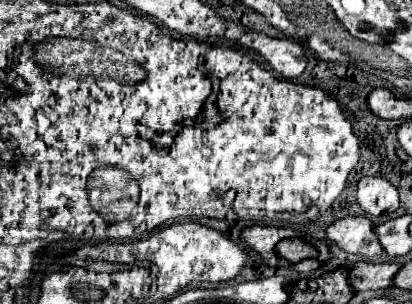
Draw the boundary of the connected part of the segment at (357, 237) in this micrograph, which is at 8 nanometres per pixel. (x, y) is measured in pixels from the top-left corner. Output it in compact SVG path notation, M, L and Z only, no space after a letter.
M366 216L340 218L326 228L326 236L344 252L362 254L366 258L374 258L382 252L380 242L372 232L372 222Z

